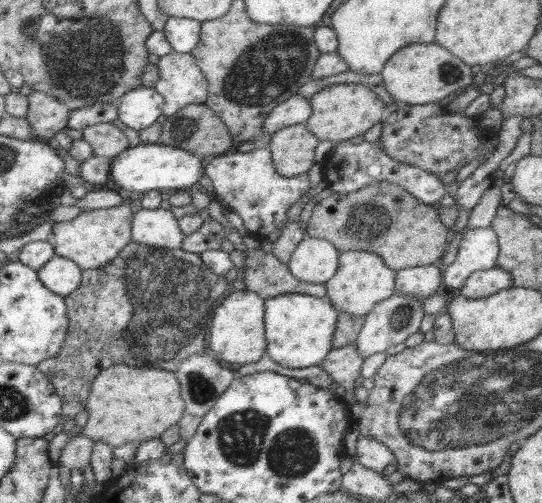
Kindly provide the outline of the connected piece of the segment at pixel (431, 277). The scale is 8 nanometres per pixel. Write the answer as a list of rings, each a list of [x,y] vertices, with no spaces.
[[[430,264],[407,267],[395,272],[395,295],[425,299],[442,290],[441,266]]]

